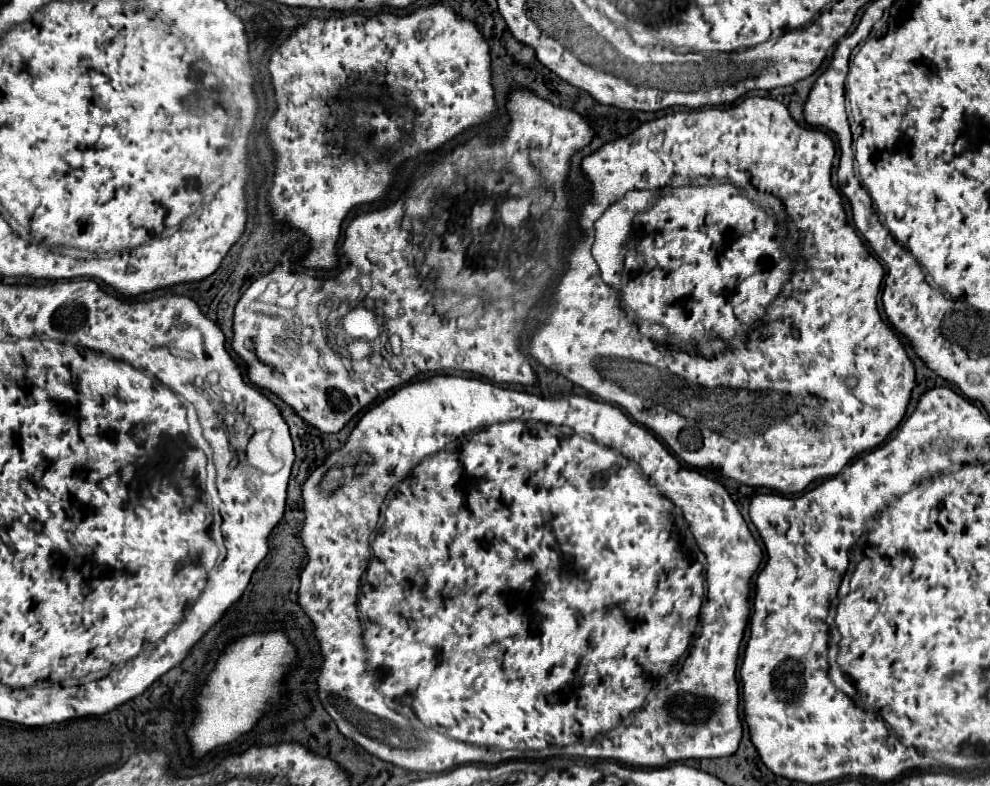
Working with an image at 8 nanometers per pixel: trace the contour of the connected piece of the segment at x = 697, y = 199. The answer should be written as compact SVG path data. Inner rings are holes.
M749 96L749 98L745 98L741 104L731 106L731 108L699 108L699 110L691 110L691 112L673 112L673 114L667 114L667 116L661 116L661 118L657 118L657 120L651 120L651 122L641 124L637 130L633 130L633 132L627 134L627 136L621 136L621 138L617 138L617 140L611 140L611 142L603 144L597 152L593 152L591 156L585 156L585 158L581 160L581 172L583 172L585 182L587 182L587 200L583 202L583 206L581 206L581 210L579 210L579 214L577 214L577 224L579 224L579 228L581 228L581 238L579 238L579 240L573 244L573 248L571 248L571 254L569 254L569 268L567 268L567 272L561 276L559 284L553 288L551 298L545 302L545 306L543 306L543 308L539 310L539 314L535 316L537 326L535 326L535 332L533 332L531 340L529 340L527 352L529 352L537 362L541 362L543 366L547 366L549 370L555 370L555 372L563 374L567 380L579 384L579 386L585 388L587 392L591 392L591 394L595 394L595 396L599 396L599 398L603 398L603 400L607 400L607 402L613 402L613 404L617 404L619 408L625 408L625 410L631 414L631 418L633 418L635 422L645 424L645 428L651 428L651 430L653 430L653 432L655 432L655 434L657 434L657 436L659 436L659 438L661 438L661 440L663 440L663 442L665 442L665 444L667 444L667 446L669 446L669 448L671 448L671 450L673 450L673 452L675 452L685 464L689 464L689 466L695 466L695 468L707 468L707 466L713 466L713 468L719 468L719 472L721 472L723 476L727 476L727 478L731 478L731 480L737 480L737 482L741 482L741 484L745 484L745 486L755 486L755 488L759 488L759 486L769 488L769 486L771 486L771 490L777 490L777 492L781 492L781 494L799 494L799 492L803 492L811 482L817 482L817 480L821 480L823 476L835 476L835 474L839 474L839 472L841 472L841 470L843 470L843 468L845 468L845 466L847 466L857 454L861 454L861 452L865 452L865 450L873 450L873 448L877 448L877 446L879 446L879 444L881 444L881 442L883 442L883 440L885 440L885 438L897 428L897 424L899 424L901 418L905 416L905 410L907 410L907 404L909 404L909 398L911 398L911 390L913 390L913 386L915 386L915 368L913 368L913 362L909 360L909 354L907 354L907 350L905 350L905 344L903 344L901 338L893 332L893 328L889 327L888 323L882 319L879 310L877 310L877 294L879 294L881 280L883 280L883 274L885 274L885 272L883 272L883 266L877 262L877 258L869 254L869 250L865 248L865 244L861 242L861 238L857 236L857 232L853 230L853 226L845 224L845 222L847 222L847 216L845 216L845 208L843 208L841 194L839 194L839 192L833 188L833 184L831 184L831 168L833 168L833 160L835 160L835 144L833 144L833 140L829 138L829 134L825 134L825 132L821 132L821 130L801 128L801 126L791 118L787 106L783 106L783 104L777 102L777 100L761 98L761 96ZM671 176L673 176L671 187L679 188L671 188L669 192L667 192L667 190L659 190L661 184L665 184L665 186L669 184L669 178L671 178ZM732 177L738 177L738 182L734 182L736 184L733 184ZM698 178L706 178L708 179L708 183L696 183L694 186L691 186L693 180ZM750 185L759 188L759 190L765 190L765 192L768 192L769 194L757 191ZM643 188L659 190L659 192L657 192L659 196L655 198L655 204L653 204L647 212L639 212L639 214L635 216L637 226L641 226L641 230L637 230L637 234L633 234L633 238L629 238L629 242L625 244L625 250L627 250L627 252L625 252L625 262L623 262L625 270L623 270L623 274L621 274L621 291L619 291L618 294L616 289L609 288L609 286L601 280L601 276L599 276L599 268L597 268L597 264L595 264L595 260L591 253L591 247L595 238L595 222L605 214L605 210L607 210L615 200L623 198L621 196L623 196L625 192L629 192L629 190L643 190ZM793 223L799 223L799 225L795 225L797 226L795 227L793 226ZM796 234L798 234L798 242L801 242L801 236L803 236L803 242L805 242L805 244L803 244L803 252L801 252L801 256L805 256L805 272L799 272L797 276L793 276L795 270L797 270L797 264L799 264L799 258L797 258L797 250L799 250L799 246L796 246ZM643 322L659 324L661 328L666 328L666 344L663 342L655 346L649 338L643 338L643 336L639 334L639 327L642 326ZM673 334L674 336L677 335L677 340L679 340L679 342L690 344L693 348L697 348L697 344L699 348L699 344L701 344L703 340L711 338L711 334L713 334L713 336L721 336L723 340L733 340L733 338L743 339L740 339L741 344L735 344L735 350L725 350L725 356L719 356L719 354L717 354L717 356L711 358L711 360L701 360L699 356L682 352L677 344L673 344L670 341L673 338ZM847 376L855 376L855 378L859 380L859 384L855 386L855 390L847 390L847 388L845 388L843 382L845 382Z

